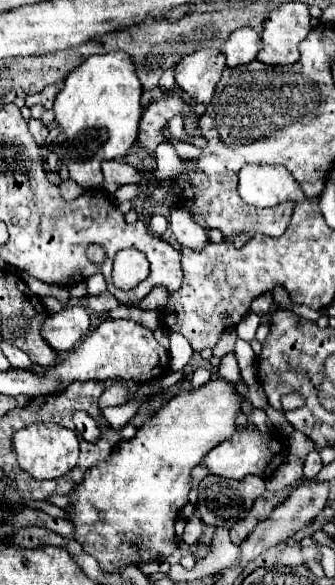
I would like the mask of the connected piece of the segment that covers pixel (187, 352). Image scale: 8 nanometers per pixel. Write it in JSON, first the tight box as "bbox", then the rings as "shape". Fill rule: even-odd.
{"bbox":[167,330,193,372],"shape":[[[167,330],[167,332],[169,332],[169,342],[171,342],[171,346],[169,346],[169,358],[171,358],[169,368],[173,372],[177,372],[177,370],[181,370],[183,366],[189,364],[193,348],[189,346],[189,342],[183,334],[177,334],[173,330]]]}

